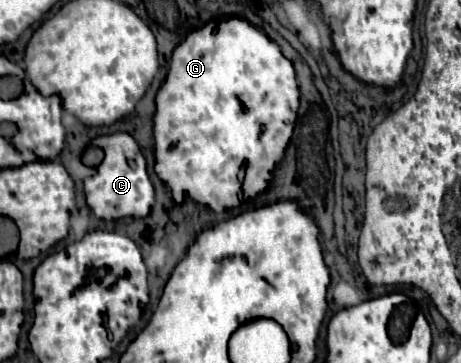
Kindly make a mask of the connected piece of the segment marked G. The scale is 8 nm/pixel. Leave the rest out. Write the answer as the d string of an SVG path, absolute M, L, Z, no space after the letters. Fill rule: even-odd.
M224 16L204 24L198 30L192 30L176 46L166 82L156 94L158 110L153 126L155 172L158 172L160 180L172 192L176 202L190 196L214 212L238 206L240 190L248 190L248 198L254 198L268 188L272 178L270 172L290 142L298 100L300 90L292 62L282 54L276 42L272 42L250 22L236 16ZM234 106L238 106L242 112L234 112ZM240 168L246 174L242 182L238 180Z

